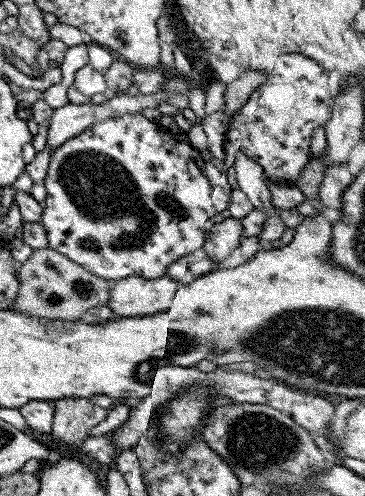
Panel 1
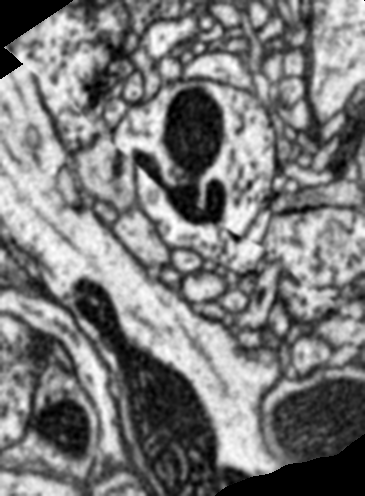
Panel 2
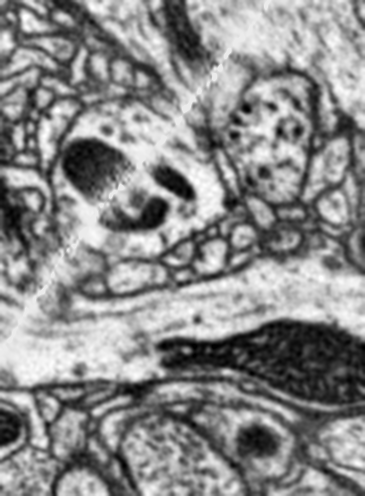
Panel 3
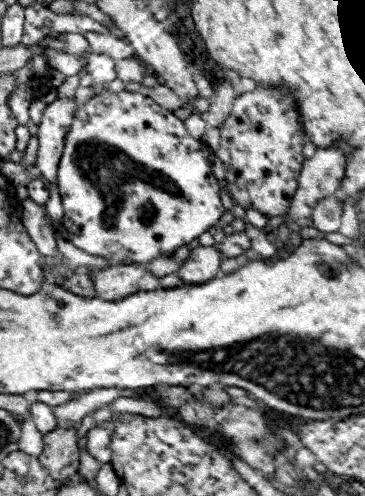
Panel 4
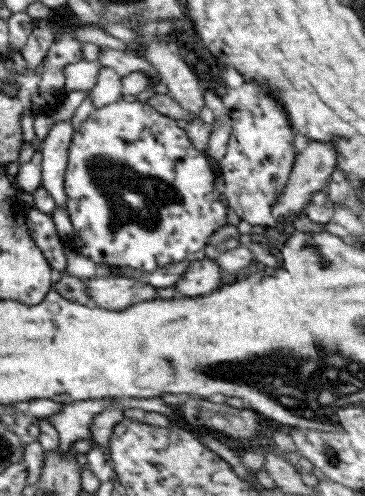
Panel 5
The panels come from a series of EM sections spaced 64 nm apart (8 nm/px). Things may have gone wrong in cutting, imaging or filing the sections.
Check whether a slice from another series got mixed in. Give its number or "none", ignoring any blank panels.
none

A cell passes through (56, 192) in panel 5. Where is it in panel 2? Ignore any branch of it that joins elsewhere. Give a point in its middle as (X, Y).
(220, 65)

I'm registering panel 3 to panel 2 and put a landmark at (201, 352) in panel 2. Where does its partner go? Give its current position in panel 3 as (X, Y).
(271, 291)

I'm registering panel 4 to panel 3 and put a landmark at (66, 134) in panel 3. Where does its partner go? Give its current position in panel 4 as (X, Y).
(70, 129)

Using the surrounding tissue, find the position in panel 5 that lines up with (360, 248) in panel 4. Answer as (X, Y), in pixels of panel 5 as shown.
(355, 237)

